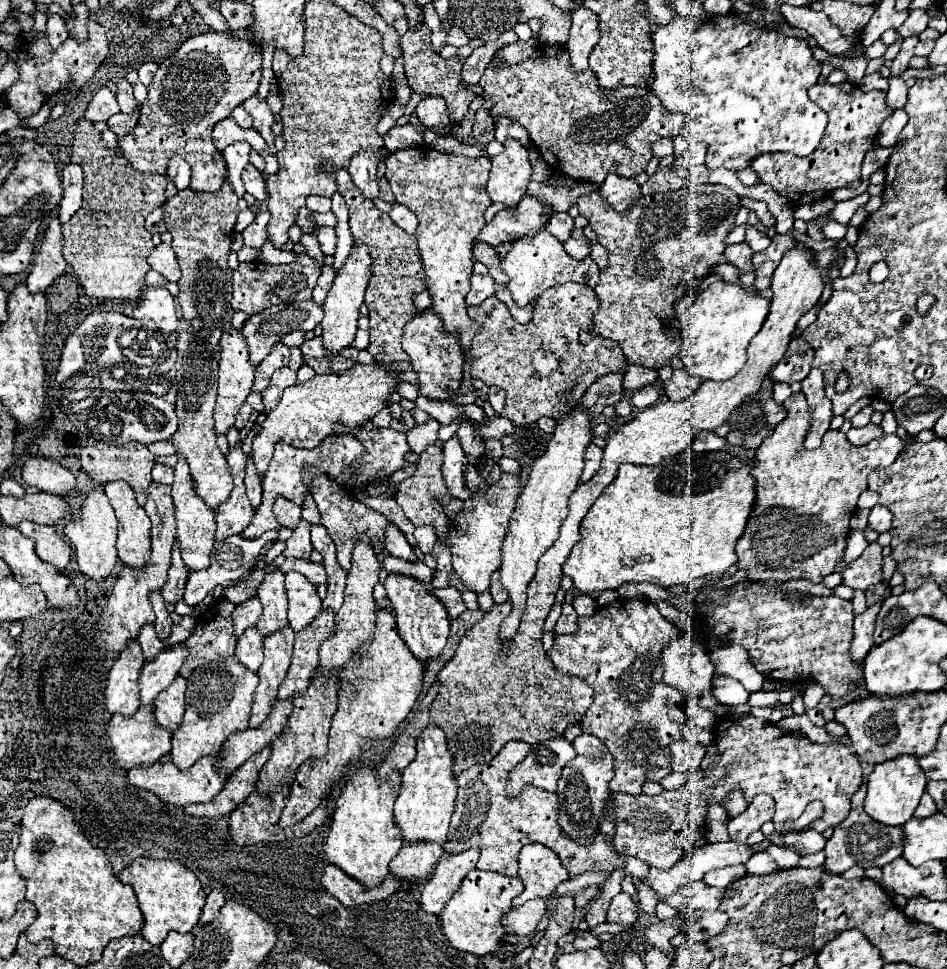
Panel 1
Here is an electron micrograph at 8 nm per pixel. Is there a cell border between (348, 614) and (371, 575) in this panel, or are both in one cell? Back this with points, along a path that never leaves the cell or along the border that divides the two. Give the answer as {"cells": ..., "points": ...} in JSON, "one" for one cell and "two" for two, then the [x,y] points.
{"cells":"one","points":[[361,597]]}

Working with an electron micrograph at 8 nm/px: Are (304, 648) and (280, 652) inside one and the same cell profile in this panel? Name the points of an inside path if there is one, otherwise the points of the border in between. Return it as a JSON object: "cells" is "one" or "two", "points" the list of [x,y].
{"cells":"two","points":[[277,699],[279,685],[283,683],[283,679],[285,679],[285,677],[287,676],[289,665],[291,665],[291,659],[294,653],[295,633]]}

